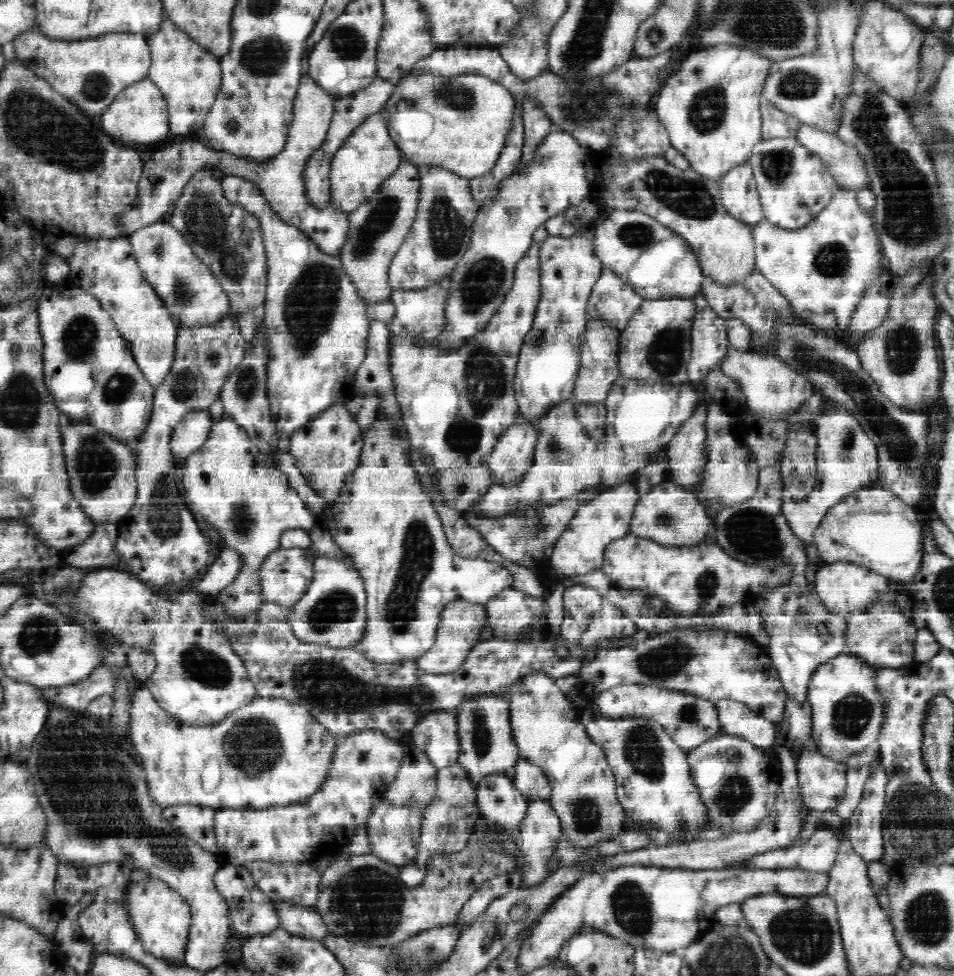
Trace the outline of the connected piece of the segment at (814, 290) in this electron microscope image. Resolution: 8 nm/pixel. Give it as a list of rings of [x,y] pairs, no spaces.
[[[840,190],[806,227],[788,230],[778,228],[765,218],[752,225],[755,246],[755,268],[780,294],[788,299],[789,306],[804,322],[828,330],[848,328],[853,310],[860,304],[860,298],[872,284],[883,260],[883,252],[877,232],[874,229],[870,211],[858,205],[852,190]]]

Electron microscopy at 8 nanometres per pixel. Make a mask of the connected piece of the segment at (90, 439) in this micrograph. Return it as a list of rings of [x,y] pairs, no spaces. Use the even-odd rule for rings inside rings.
[[[76,418],[64,421],[61,428],[69,488],[96,525],[118,523],[137,500],[136,459],[132,445],[117,441],[96,429],[91,422]]]

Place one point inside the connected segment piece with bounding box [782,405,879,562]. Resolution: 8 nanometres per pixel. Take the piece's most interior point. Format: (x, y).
(847, 461)

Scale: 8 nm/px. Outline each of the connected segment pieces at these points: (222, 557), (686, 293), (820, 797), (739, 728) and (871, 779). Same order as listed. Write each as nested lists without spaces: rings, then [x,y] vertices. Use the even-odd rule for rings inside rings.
[[[225,548],[201,578],[196,588],[216,598],[226,586],[230,586],[236,580],[242,566],[244,566],[244,561],[238,555],[238,551]]]
[[[692,252],[672,268],[672,274],[658,288],[644,288],[639,292],[645,300],[658,300],[661,297],[694,297],[700,293],[705,276]]]
[[[804,748],[798,749],[798,755],[798,779],[804,804],[820,811],[838,806],[848,784],[844,766]]]
[[[726,697],[716,704],[720,720],[721,732],[732,736],[742,736],[758,747],[772,747],[778,742],[776,723],[762,717],[754,709],[738,700]]]
[[[881,765],[874,768],[865,781],[864,794],[854,814],[847,822],[844,836],[864,861],[881,861],[884,855],[883,810],[887,771]]]

